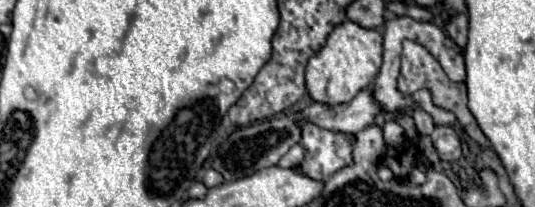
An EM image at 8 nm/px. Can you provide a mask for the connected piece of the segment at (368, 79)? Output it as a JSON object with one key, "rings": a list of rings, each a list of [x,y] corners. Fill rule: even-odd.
{"rings":[[[345,20],[329,34],[327,44],[305,66],[305,86],[309,96],[319,104],[329,106],[349,102],[355,94],[373,84],[381,68],[381,52],[383,38],[377,30],[365,30],[355,22]]]}

